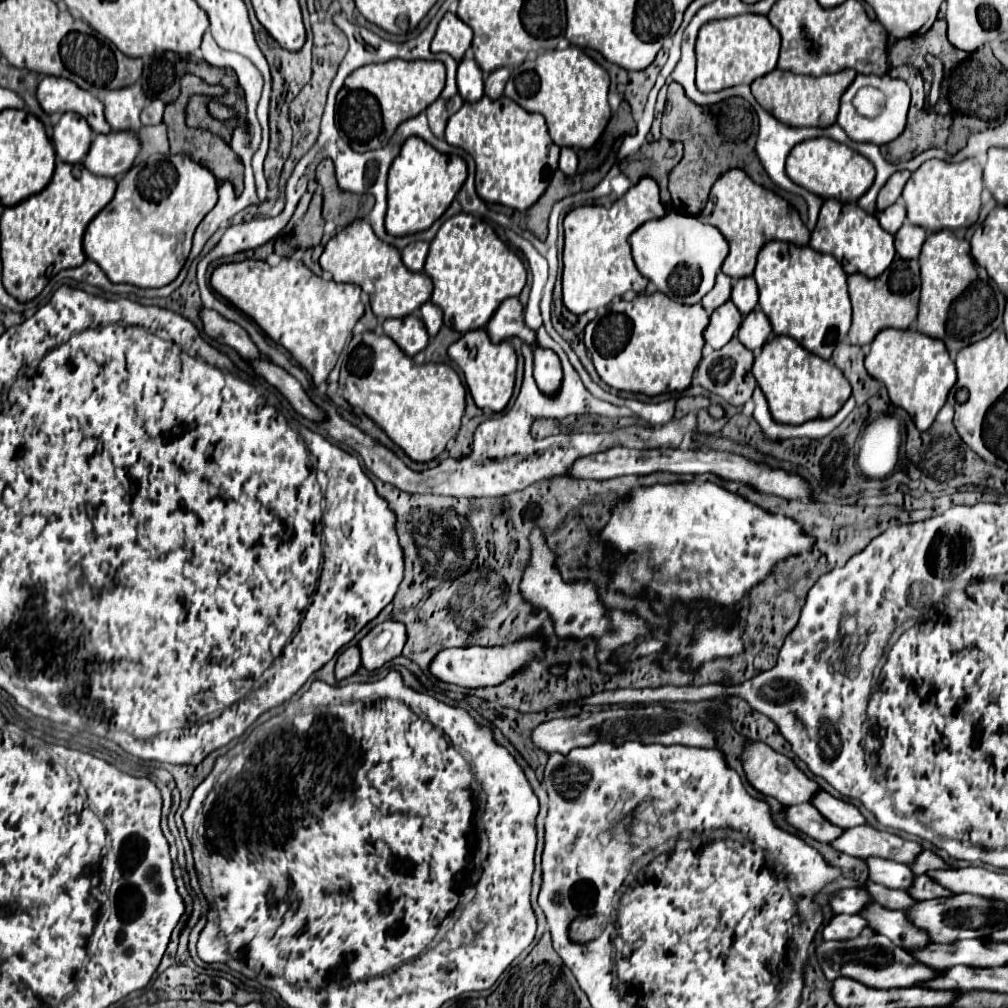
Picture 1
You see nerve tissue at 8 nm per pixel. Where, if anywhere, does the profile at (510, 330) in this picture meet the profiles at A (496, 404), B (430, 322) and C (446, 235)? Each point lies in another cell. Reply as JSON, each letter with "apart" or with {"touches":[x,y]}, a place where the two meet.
{"A":{"touches":[491,340]},"B":"apart","C":{"touches":[498,307]}}

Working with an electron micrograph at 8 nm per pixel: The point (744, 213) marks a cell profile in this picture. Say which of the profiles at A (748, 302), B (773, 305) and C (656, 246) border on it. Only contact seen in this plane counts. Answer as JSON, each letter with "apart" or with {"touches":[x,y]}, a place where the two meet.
{"A":{"touches":[742,277]},"B":{"touches":[773,240]},"C":{"touches":[723,237]}}

